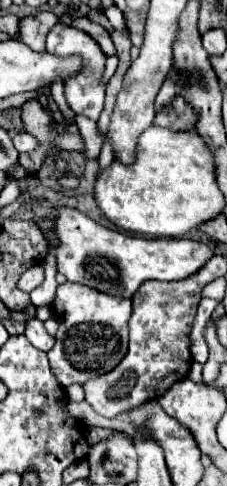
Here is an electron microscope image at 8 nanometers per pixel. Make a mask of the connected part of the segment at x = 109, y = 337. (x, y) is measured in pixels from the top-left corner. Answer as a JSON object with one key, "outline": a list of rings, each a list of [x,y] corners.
{"outline":[[[68,281],[58,285],[54,315],[60,327],[54,347],[48,351],[48,359],[52,373],[64,387],[86,383],[92,377],[108,373],[124,359],[128,351],[128,321],[132,315],[132,303],[128,299],[100,295],[90,287]]]}

